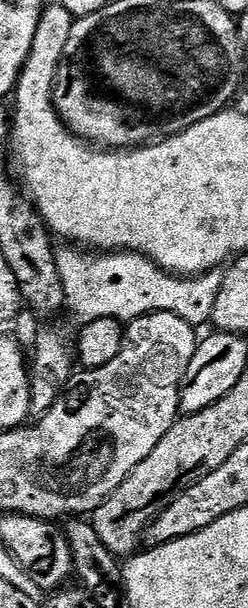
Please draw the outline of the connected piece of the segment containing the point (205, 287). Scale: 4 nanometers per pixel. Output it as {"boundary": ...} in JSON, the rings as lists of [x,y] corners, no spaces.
{"boundary":[[[68,244],[59,245],[55,251],[65,307],[82,324],[108,318],[127,324],[144,315],[170,312],[192,327],[200,328],[212,319],[214,303],[224,278],[219,269],[181,278],[164,271],[144,254],[132,251],[89,252]]]}

